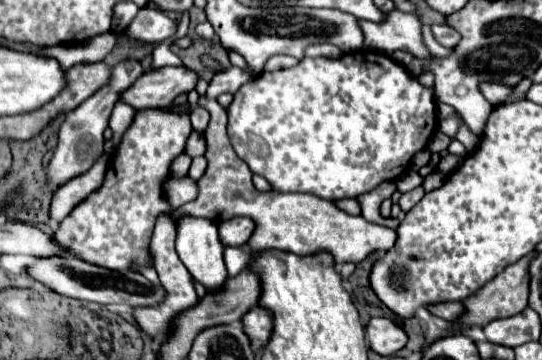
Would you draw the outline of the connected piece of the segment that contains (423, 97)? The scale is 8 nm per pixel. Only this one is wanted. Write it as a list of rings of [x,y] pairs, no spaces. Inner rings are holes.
[[[377,51],[345,53],[337,59],[333,59],[333,57],[305,57],[293,67],[277,69],[277,71],[263,71],[259,77],[245,83],[233,95],[233,101],[227,109],[227,115],[229,115],[227,131],[229,131],[231,145],[233,145],[235,153],[249,165],[249,169],[253,173],[265,177],[275,191],[281,191],[281,193],[295,193],[295,191],[311,193],[311,195],[317,195],[317,197],[329,199],[329,201],[339,201],[339,199],[345,199],[345,197],[357,197],[361,193],[373,191],[383,181],[395,181],[395,179],[403,177],[411,167],[413,155],[427,147],[431,135],[437,129],[435,89],[421,85],[419,79],[413,73],[409,73],[405,65],[401,65],[401,63],[393,61],[391,57],[387,57],[385,53],[377,53]]]

